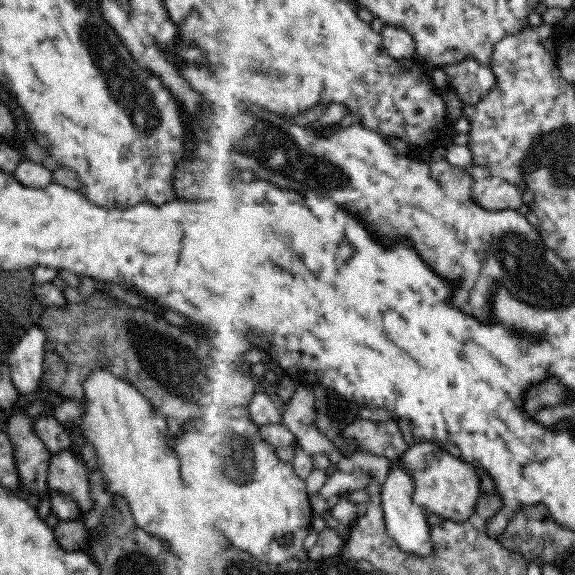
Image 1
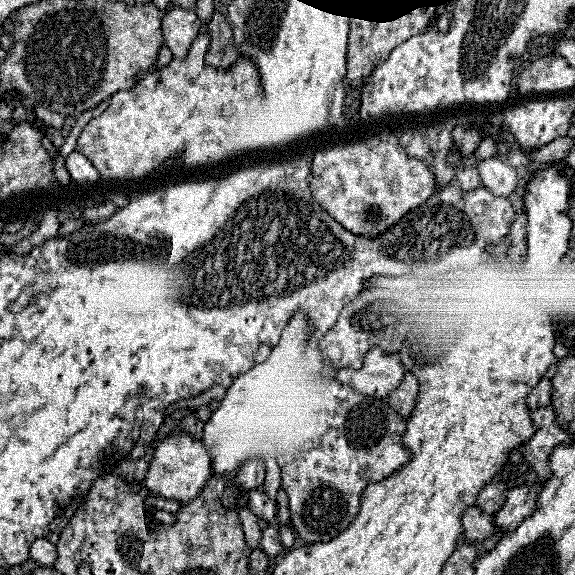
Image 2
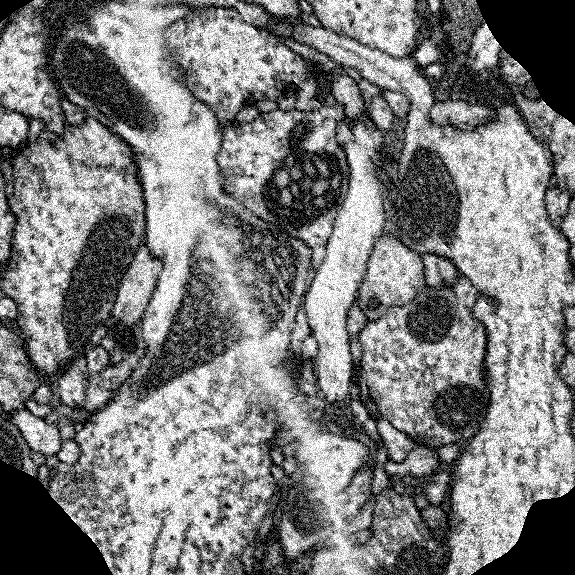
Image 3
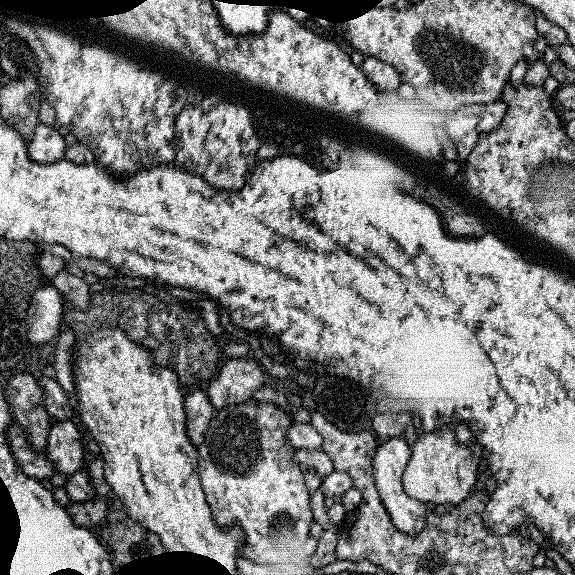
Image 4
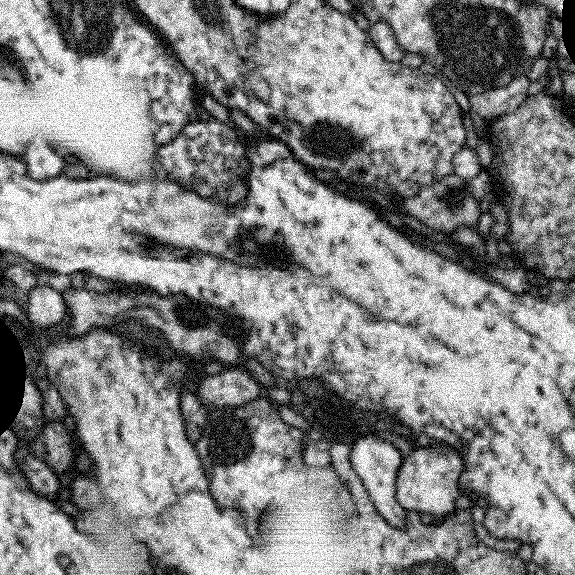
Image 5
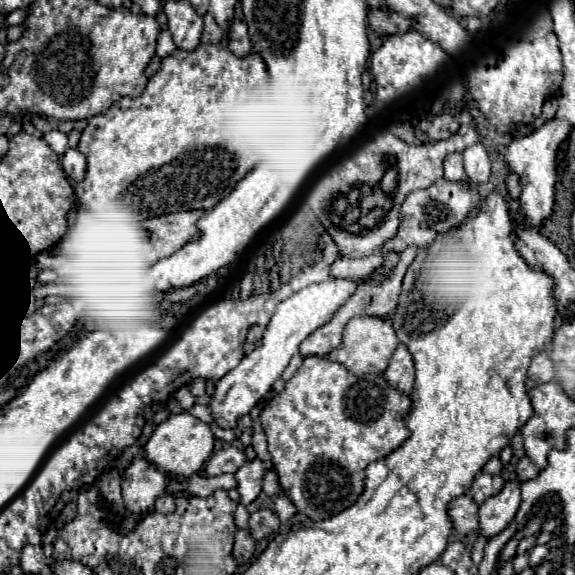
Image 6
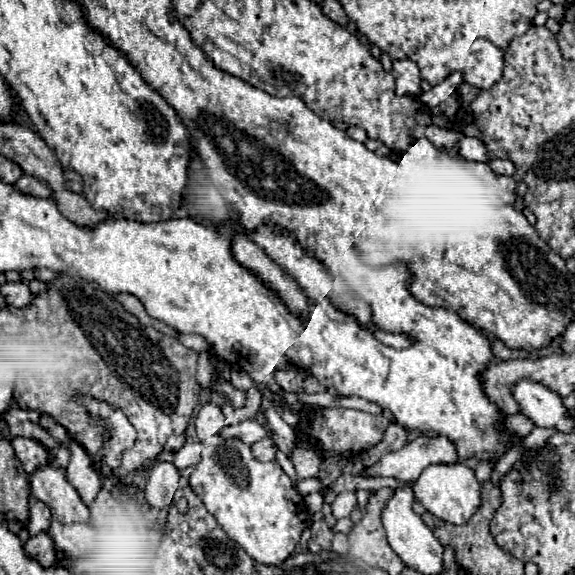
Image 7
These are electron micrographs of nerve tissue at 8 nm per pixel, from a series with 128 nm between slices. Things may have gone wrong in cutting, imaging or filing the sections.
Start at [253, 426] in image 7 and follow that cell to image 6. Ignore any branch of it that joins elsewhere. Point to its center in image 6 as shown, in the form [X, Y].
[227, 461]

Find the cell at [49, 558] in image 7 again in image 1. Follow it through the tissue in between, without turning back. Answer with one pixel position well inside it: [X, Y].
[70, 535]

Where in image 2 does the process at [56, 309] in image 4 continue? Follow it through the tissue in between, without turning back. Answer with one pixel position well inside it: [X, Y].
[548, 227]

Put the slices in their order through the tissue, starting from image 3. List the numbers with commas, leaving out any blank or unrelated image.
3, 6, 2, 5, 4, 1, 7

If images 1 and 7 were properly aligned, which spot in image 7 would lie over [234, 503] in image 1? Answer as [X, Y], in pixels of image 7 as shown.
[228, 498]

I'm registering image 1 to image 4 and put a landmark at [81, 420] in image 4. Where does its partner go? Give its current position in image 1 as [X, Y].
[74, 440]

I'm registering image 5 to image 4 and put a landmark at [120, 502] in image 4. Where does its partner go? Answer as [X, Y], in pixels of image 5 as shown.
[118, 509]

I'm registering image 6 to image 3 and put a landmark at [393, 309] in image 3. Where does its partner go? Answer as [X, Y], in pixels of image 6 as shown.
[347, 362]

